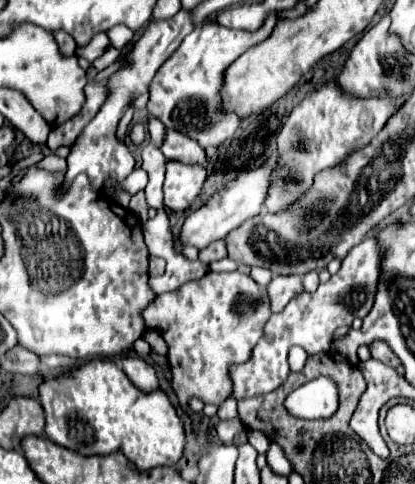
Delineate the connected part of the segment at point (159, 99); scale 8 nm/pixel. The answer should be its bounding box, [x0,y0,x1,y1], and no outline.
[147,16,277,148]

